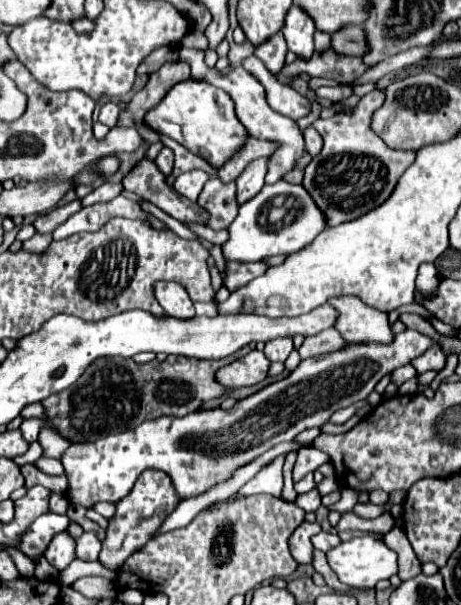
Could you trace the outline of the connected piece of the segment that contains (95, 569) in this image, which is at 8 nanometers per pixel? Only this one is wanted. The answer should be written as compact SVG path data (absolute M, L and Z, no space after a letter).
M74 558L74 560L66 566L66 570L62 570L62 572L58 574L58 580L60 580L62 586L70 586L70 584L74 584L78 578L90 576L90 574L98 574L98 576L105 577L109 580L114 580L115 578L113 571L104 568L104 566L100 566L98 562L86 562L86 560L82 562L82 560Z

